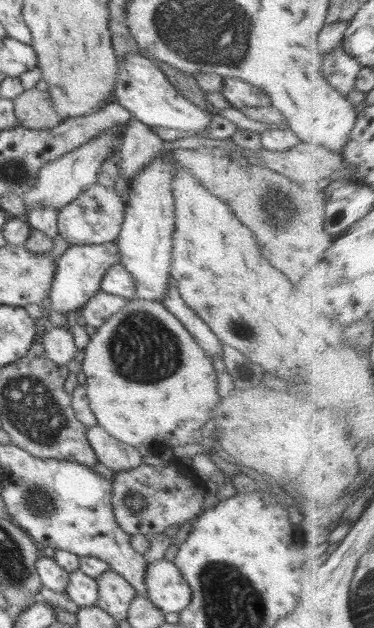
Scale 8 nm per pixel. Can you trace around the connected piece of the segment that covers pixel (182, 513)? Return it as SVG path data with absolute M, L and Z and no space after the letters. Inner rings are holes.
M146 460L140 466L125 471L116 471L113 474L113 479L110 481L112 488L112 506L115 521L122 527L122 530L131 535L153 535L160 534L170 528L170 526L182 526L188 520L195 518L201 510L203 510L202 504L205 503L206 496L209 494L204 491L202 486L196 484L194 476L186 474L186 471L180 470L180 464L178 464L178 470L176 468L170 468L170 464L164 464L157 461ZM136 493L140 493L145 498L145 506L141 510L131 510L125 503L125 500Z

